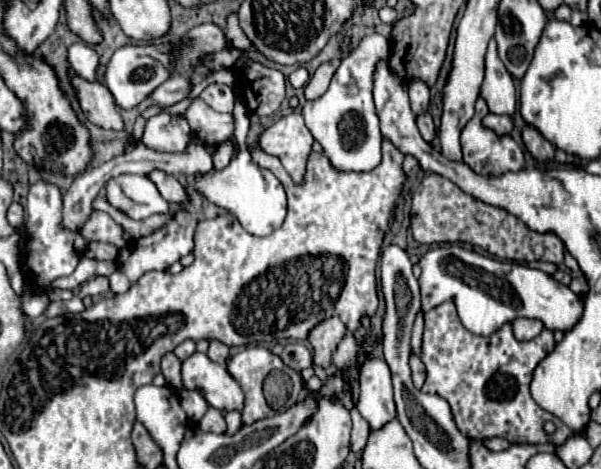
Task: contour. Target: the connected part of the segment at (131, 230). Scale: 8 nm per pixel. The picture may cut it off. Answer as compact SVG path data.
M96 198L94 200L94 210L102 210L102 212L106 212L106 214L110 214L112 216L112 220L122 228L122 236L124 236L124 240L128 242L128 240L138 240L138 238L142 238L142 236L148 236L150 232L154 232L156 228L160 228L168 218L166 216L150 216L150 218L146 218L146 220L132 220L132 218L128 218L124 212L120 212L120 210L116 210L114 206L110 206L104 198Z

